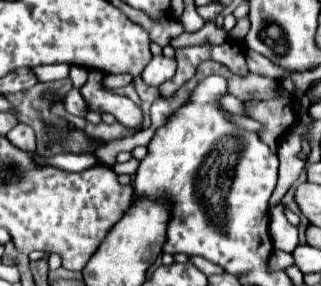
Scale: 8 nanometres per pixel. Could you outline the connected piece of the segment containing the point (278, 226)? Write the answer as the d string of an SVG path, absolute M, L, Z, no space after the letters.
M277 204L271 212L271 222L269 222L269 234L273 240L273 246L285 252L293 252L297 248L297 226L289 224L285 218L285 206Z

